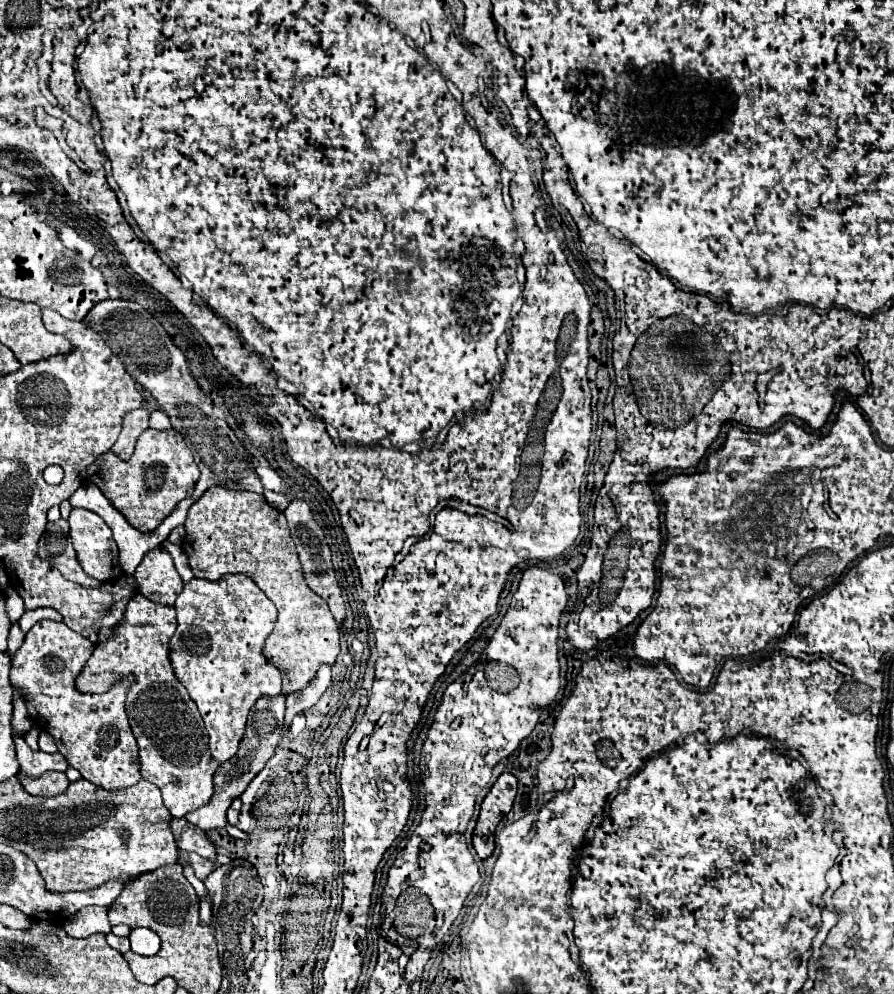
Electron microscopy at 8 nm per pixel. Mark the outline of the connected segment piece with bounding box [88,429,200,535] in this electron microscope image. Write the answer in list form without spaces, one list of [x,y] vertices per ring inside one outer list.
[[[148,429],[136,441],[134,455],[128,461],[122,461],[112,451],[106,451],[88,467],[88,481],[100,487],[104,497],[110,499],[112,507],[120,511],[126,521],[144,535],[148,531],[156,531],[156,527],[164,517],[172,513],[178,501],[192,495],[198,477],[200,471],[194,463],[192,451],[186,447],[182,435],[176,429]]]

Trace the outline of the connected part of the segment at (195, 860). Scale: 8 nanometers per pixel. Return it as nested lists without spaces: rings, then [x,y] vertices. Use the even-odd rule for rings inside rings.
[[[178,851],[178,863],[190,863],[192,867],[194,867],[194,871],[196,871],[196,877],[200,879],[200,881],[204,881],[218,865],[216,865],[216,861],[212,861],[212,859],[204,859],[204,857],[200,857],[200,855],[196,855],[196,853],[186,853],[186,851]]]

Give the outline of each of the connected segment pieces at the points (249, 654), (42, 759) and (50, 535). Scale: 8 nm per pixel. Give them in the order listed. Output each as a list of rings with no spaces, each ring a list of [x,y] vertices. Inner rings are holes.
[[[226,575],[220,581],[192,579],[184,583],[174,603],[178,629],[170,641],[170,661],[186,687],[210,735],[212,757],[220,763],[236,755],[246,729],[246,717],[260,695],[282,691],[280,671],[268,663],[262,645],[276,623],[276,607],[246,575]]]
[[[14,731],[14,743],[16,743],[20,769],[30,777],[40,777],[40,773],[46,773],[48,769],[56,769],[56,771],[68,769],[68,761],[64,761],[64,755],[54,757],[54,755],[44,755],[44,753],[32,751],[28,747],[28,743],[24,741],[24,735],[18,731]]]
[[[52,507],[48,511],[48,521],[56,521],[56,523],[46,525],[46,531],[38,543],[38,555],[42,559],[50,561],[52,565],[56,565],[68,581],[74,581],[82,587],[100,585],[94,577],[86,575],[84,569],[80,567],[74,547],[72,547],[72,541],[70,541],[70,535],[68,535],[68,531],[70,531],[68,521],[64,521],[64,519],[58,521],[58,519],[60,519],[60,509]]]

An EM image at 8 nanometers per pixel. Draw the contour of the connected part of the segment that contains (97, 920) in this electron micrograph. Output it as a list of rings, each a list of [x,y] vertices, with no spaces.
[[[84,907],[64,923],[64,931],[70,937],[78,939],[94,933],[108,933],[110,931],[108,911],[110,907]]]

